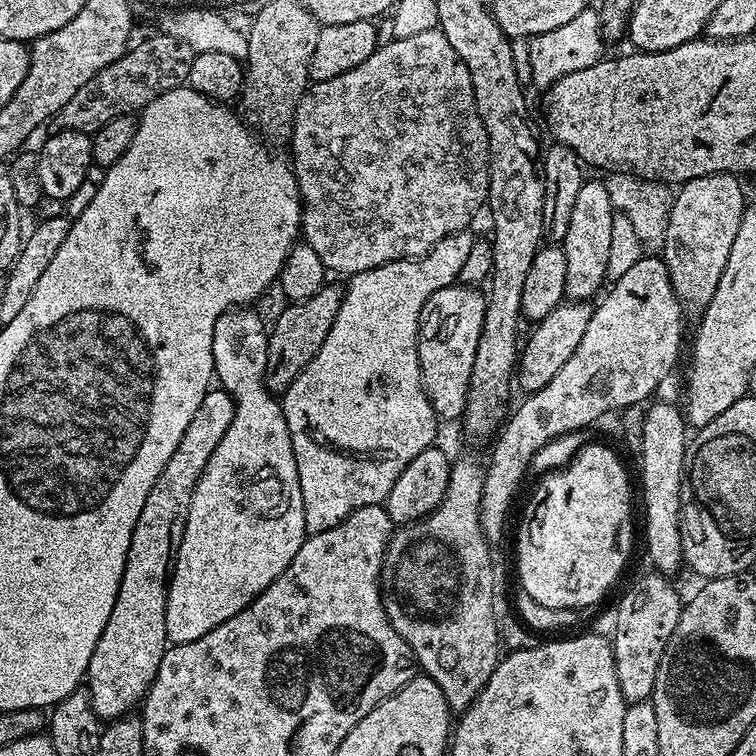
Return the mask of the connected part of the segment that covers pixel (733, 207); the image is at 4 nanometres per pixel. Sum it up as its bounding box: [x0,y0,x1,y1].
[662,172,746,313]

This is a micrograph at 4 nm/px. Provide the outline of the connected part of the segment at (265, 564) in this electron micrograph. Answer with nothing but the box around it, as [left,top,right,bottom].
[166,306,306,645]

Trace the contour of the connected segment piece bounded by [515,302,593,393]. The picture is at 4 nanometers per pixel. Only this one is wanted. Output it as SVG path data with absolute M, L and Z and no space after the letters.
M565 302L559 304L546 318L535 321L532 333L527 333L523 341L520 355L518 357L518 367L516 369L515 379L524 387L525 393L537 392L566 366L570 354L578 347L578 342L582 342L582 334L586 334L586 326L590 326L593 305L588 302Z

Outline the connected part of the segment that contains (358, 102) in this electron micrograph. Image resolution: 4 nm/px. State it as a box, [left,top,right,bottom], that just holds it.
[290,27,488,278]

